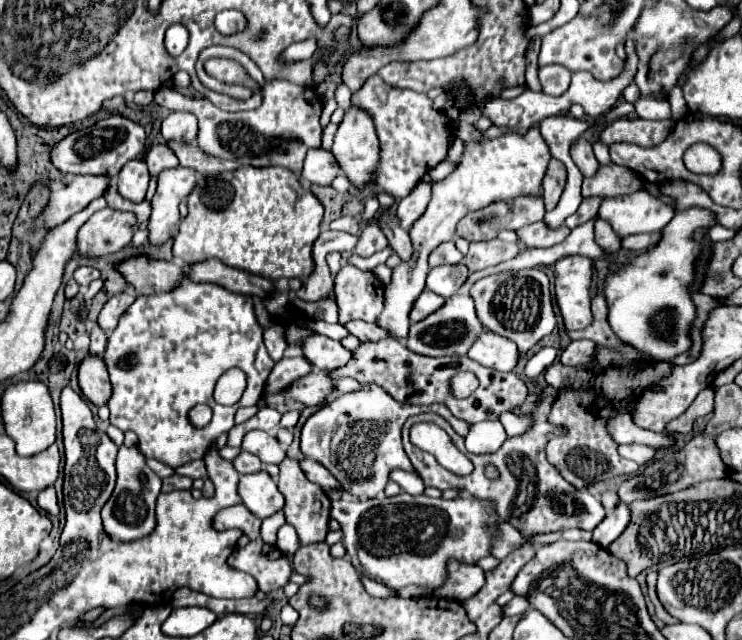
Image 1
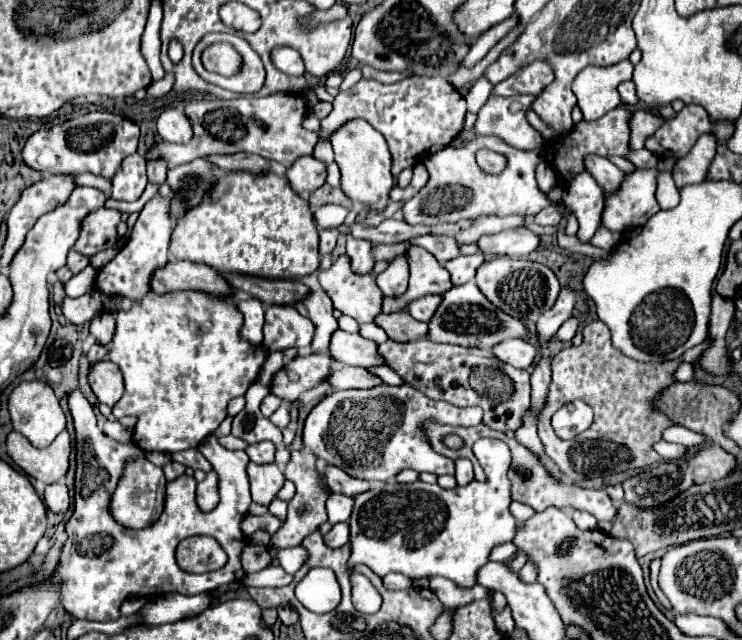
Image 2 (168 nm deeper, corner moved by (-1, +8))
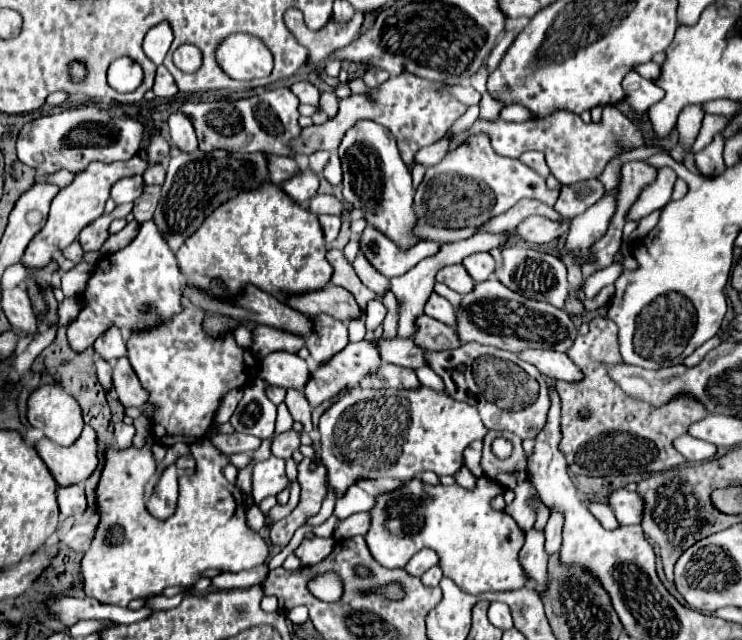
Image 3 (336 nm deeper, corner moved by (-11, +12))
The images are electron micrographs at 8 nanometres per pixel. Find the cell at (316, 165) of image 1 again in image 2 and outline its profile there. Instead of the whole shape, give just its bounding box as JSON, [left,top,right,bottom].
[285,156,327,196]

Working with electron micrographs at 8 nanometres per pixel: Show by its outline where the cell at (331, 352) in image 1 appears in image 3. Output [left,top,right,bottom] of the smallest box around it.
[377,338,425,368]

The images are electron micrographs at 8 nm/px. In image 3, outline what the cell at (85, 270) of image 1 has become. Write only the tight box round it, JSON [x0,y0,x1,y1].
[63,242,83,264]

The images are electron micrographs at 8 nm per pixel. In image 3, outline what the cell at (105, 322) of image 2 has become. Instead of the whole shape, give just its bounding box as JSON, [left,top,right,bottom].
[93,326,127,360]

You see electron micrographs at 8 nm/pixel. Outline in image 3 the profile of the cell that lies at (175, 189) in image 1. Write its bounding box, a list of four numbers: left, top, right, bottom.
[67,220,183,352]

